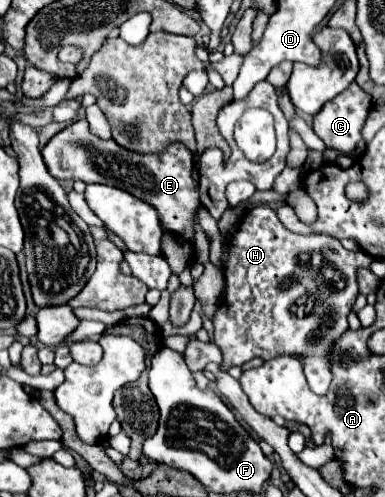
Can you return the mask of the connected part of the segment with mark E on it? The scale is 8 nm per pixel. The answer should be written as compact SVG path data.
M77 120L55 134L43 148L43 160L49 174L57 180L83 180L123 188L133 196L157 208L161 224L185 240L195 240L195 212L199 208L199 190L191 176L193 154L183 144L169 146L161 156L137 154L121 148L115 140L101 140L89 132L87 120Z

